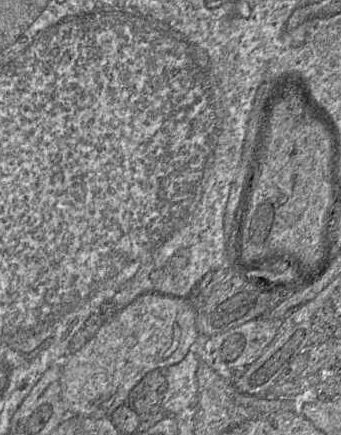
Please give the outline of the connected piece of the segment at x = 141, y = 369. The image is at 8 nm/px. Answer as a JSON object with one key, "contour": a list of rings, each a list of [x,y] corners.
{"contour":[[[160,292],[141,294],[111,319],[105,321],[80,350],[69,354],[65,359],[60,386],[67,414],[93,418],[110,417],[119,406],[126,404],[130,391],[146,373],[180,362],[198,335],[196,308],[187,297]]]}

